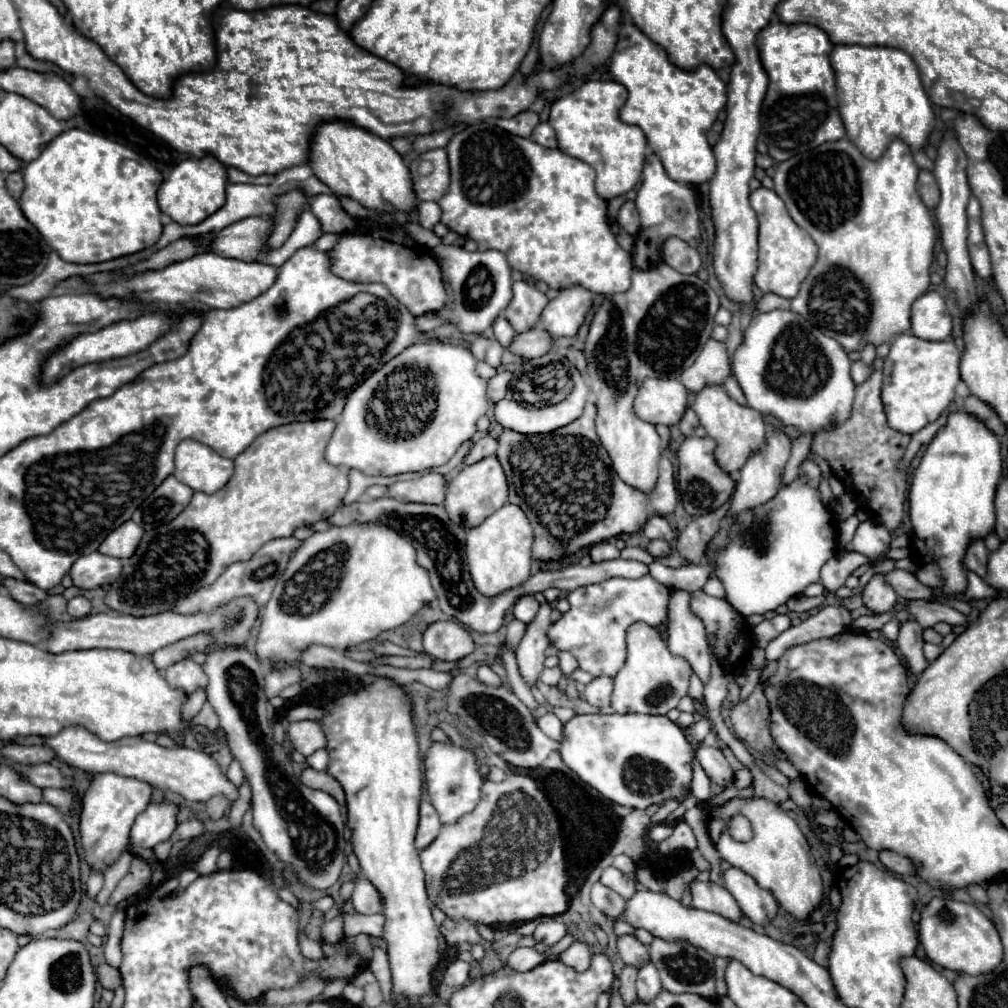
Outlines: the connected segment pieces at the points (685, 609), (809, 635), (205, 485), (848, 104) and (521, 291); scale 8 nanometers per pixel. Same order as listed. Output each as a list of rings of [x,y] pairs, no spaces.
[[[670,589],[666,641],[670,651],[684,657],[692,671],[706,683],[710,675],[706,629],[698,615],[690,609],[690,593],[684,589]]]
[[[824,607],[796,627],[790,627],[766,647],[766,661],[776,661],[786,649],[808,643],[820,637],[834,637],[848,631],[852,625],[850,613],[844,607]]]
[[[184,439],[176,447],[174,477],[202,493],[216,493],[222,489],[234,473],[232,459],[226,459],[212,451],[208,445]]]
[[[834,45],[830,63],[836,75],[836,97],[846,135],[868,159],[878,159],[896,137],[906,141],[912,151],[924,147],[934,127],[934,111],[918,79],[918,69],[904,51],[892,47]]]
[[[516,281],[512,285],[512,293],[514,297],[504,311],[504,317],[510,321],[516,333],[528,331],[538,323],[540,313],[548,303],[548,297],[528,281]]]

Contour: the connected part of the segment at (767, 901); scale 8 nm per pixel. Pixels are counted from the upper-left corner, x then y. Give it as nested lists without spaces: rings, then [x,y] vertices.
[[[730,867],[722,873],[724,887],[732,893],[738,901],[742,913],[754,925],[768,925],[778,911],[778,903],[770,891],[764,891],[748,873],[740,871],[738,867]]]

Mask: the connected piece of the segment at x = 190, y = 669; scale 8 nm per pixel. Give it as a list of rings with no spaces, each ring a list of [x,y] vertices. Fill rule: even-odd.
[[[184,659],[184,661],[170,665],[164,671],[164,677],[168,679],[170,687],[176,687],[176,689],[184,691],[186,695],[190,695],[198,689],[206,689],[206,683],[208,683],[204,669],[198,663],[194,663],[192,659]]]

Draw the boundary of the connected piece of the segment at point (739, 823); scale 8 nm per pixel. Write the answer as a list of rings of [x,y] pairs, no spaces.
[[[734,815],[728,823],[728,829],[730,829],[732,839],[736,839],[736,841],[752,839],[752,827],[750,827],[748,819],[744,819],[744,815]]]

